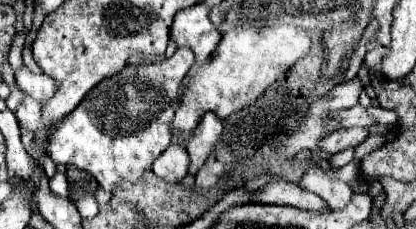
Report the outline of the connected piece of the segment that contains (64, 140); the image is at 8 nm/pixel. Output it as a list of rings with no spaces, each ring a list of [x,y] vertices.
[[[178,48],[172,58],[160,64],[126,66],[120,74],[102,80],[84,96],[82,104],[78,104],[70,116],[64,116],[64,120],[50,130],[48,156],[56,164],[72,164],[90,172],[108,192],[124,180],[142,180],[156,156],[170,144],[174,102],[192,64],[194,52],[190,52],[190,48]]]

